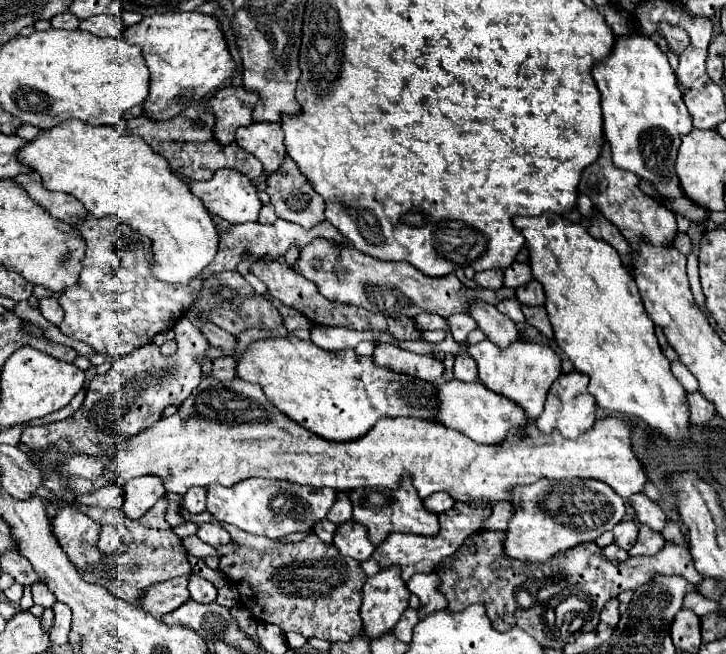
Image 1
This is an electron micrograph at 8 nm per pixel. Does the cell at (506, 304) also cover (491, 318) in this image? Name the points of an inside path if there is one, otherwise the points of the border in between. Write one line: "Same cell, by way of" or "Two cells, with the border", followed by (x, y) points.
Two cells, with the border (497, 306), (497, 309), (503, 315), (509, 317), (509, 319), (518, 324), (520, 328)

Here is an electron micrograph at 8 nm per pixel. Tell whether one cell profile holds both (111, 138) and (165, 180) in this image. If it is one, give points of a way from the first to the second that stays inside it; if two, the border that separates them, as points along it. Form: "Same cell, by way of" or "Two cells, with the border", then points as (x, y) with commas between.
Same cell, by way of (154, 179)

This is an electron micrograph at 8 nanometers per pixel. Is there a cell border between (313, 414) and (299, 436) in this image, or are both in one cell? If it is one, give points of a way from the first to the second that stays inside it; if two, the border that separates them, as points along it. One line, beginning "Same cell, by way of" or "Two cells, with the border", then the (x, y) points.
Two cells, with the border (273, 404), (283, 415), (288, 415), (289, 419), (301, 424), (301, 427), (305, 427), (305, 429), (320, 435), (323, 439), (338, 442), (344, 441)

